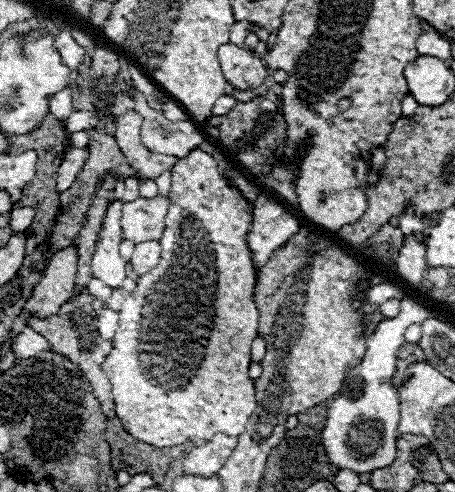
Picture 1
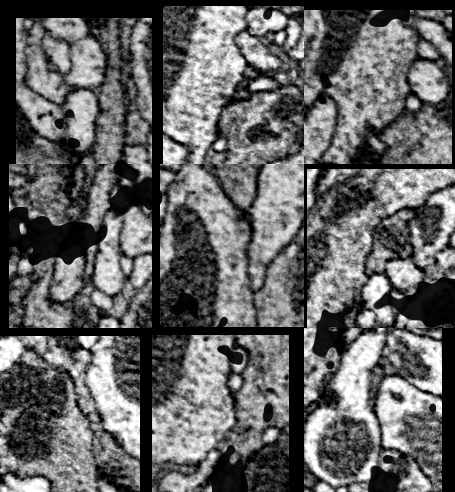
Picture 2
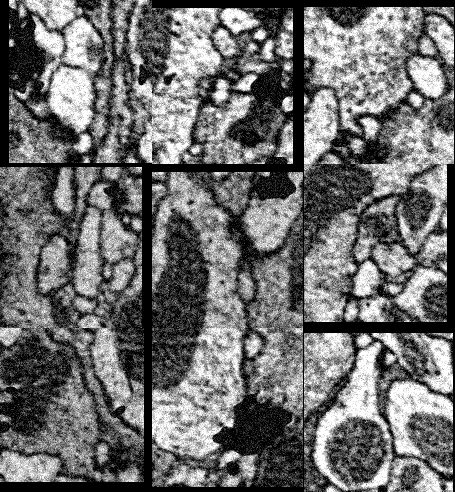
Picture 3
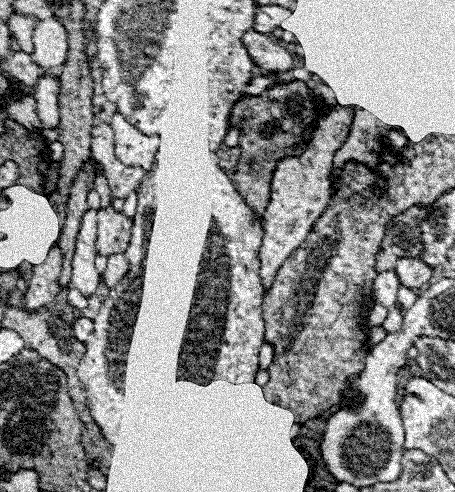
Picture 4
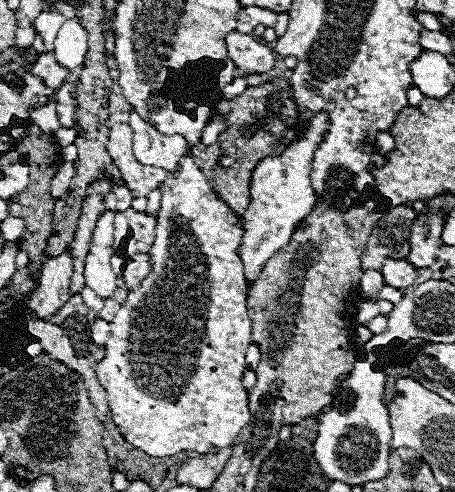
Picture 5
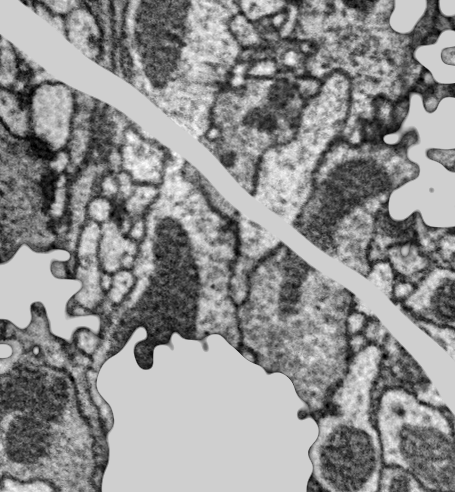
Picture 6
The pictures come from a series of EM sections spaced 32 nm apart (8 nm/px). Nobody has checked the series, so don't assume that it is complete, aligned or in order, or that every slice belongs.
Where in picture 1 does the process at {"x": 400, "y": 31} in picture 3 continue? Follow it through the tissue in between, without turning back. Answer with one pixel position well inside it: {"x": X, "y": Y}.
{"x": 348, "y": 35}

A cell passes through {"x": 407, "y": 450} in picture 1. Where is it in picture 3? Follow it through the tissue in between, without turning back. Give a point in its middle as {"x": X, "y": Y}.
{"x": 414, "y": 484}

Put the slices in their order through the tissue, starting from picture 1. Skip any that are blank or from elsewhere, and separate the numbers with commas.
1, 5, 4, 2, 6, 3

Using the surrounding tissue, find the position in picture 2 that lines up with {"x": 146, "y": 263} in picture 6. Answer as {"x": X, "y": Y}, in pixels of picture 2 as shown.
{"x": 166, "y": 247}

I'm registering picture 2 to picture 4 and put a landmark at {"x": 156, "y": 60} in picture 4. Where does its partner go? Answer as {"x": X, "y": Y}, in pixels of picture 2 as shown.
{"x": 182, "y": 67}

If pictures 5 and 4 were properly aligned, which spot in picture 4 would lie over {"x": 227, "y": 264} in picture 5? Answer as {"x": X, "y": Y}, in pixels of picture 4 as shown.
{"x": 247, "y": 265}

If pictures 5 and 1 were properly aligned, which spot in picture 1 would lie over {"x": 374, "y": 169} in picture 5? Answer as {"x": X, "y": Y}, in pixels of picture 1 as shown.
{"x": 364, "y": 184}

